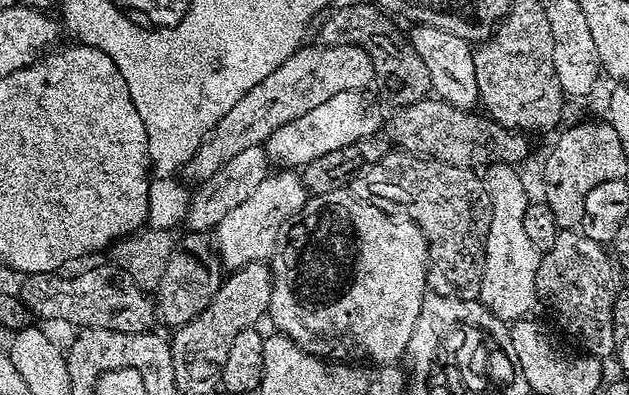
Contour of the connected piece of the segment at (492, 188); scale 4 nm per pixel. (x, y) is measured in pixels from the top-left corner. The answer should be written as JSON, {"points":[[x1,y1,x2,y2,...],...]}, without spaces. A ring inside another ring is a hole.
{"points":[[492,164,484,172,486,189,492,206,492,222,488,230,486,265,478,299,456,302,455,296,442,296,444,304,440,308,440,296,426,295,404,357,405,367,411,375,419,375,425,363,428,362,426,350,434,348,434,332,436,332,434,326,436,322,446,322,444,318,446,314,448,316,454,314,454,318,460,316,464,322,482,324,482,332,492,338,496,350,496,362,512,362,512,370,520,370,520,362,516,362,516,349,512,347,507,325,505,323,502,325,494,317,499,316,500,319,506,320,505,322,513,322,529,317,533,313,530,311,533,310,534,304,536,306,534,288,540,251,528,240,527,231,524,230,524,214,528,197,526,198,526,188,522,185,523,177,520,174,512,174,514,167,513,164]]}

